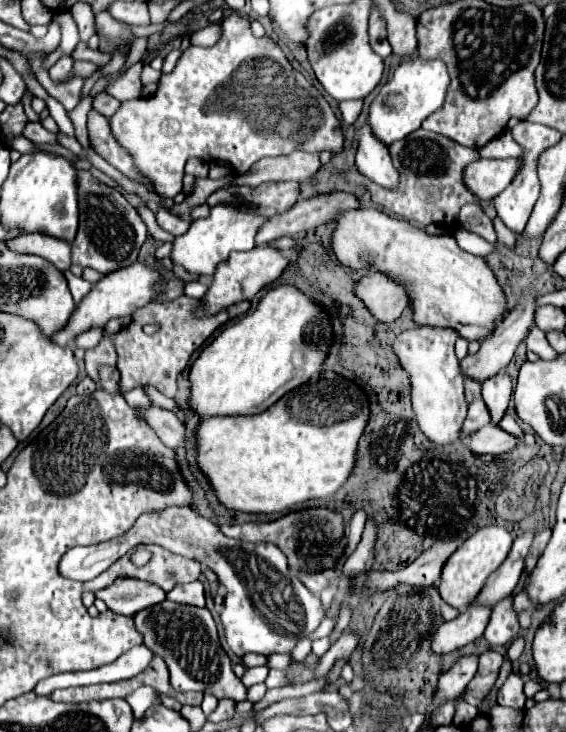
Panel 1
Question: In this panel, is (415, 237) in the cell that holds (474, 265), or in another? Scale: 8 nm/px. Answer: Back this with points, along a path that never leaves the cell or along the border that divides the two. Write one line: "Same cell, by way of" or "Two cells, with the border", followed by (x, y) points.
Same cell, by way of (458, 271)

